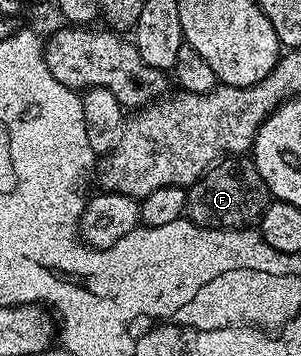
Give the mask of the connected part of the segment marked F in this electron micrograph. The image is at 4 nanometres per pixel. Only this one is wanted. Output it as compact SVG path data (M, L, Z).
M248 156L221 158L198 181L187 187L187 191L186 216L205 230L243 230L255 227L270 201L268 186L262 180L256 163Z

